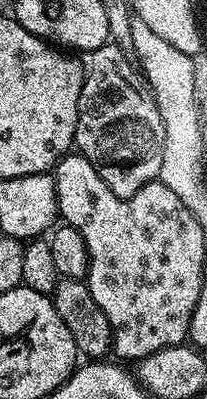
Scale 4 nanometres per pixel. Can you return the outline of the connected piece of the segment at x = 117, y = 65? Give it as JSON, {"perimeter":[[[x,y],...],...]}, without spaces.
{"perimeter":[[[113,44],[99,46],[83,55],[84,83],[78,96],[78,124],[75,149],[102,176],[106,188],[119,198],[129,198],[148,182],[157,181],[162,168],[164,151],[164,125],[158,112],[158,104],[148,89],[148,81],[140,73],[137,63]]]}

